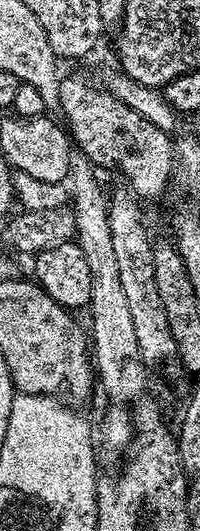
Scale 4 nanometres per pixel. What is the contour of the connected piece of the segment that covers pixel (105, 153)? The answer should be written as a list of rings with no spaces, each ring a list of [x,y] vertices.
[[[66,75],[59,86],[59,98],[63,102],[60,115],[77,123],[71,128],[76,149],[98,169],[118,168],[127,179],[133,180],[129,181],[131,187],[142,201],[163,195],[169,175],[175,172],[174,137],[159,130],[159,126],[151,126],[147,118],[135,114],[135,110],[112,96],[108,88],[97,84],[81,76]]]

